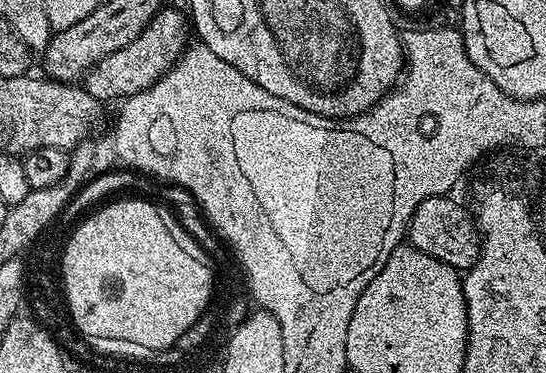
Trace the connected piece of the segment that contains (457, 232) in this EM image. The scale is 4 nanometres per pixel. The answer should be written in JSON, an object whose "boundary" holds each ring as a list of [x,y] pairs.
{"boundary":[[[429,195],[416,209],[410,218],[408,228],[409,246],[436,257],[459,273],[469,271],[482,252],[480,232],[476,226],[475,216],[466,207],[461,207],[450,195]]]}

